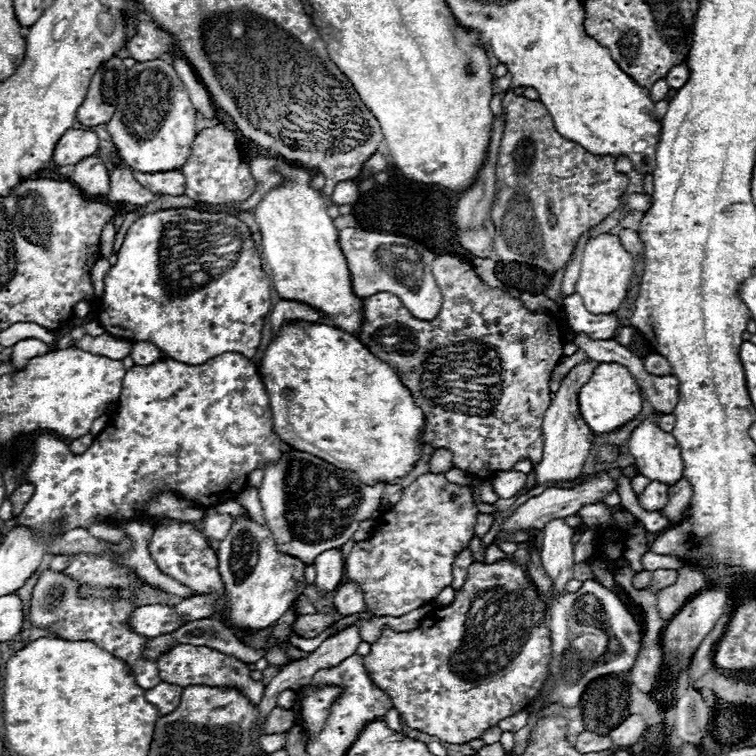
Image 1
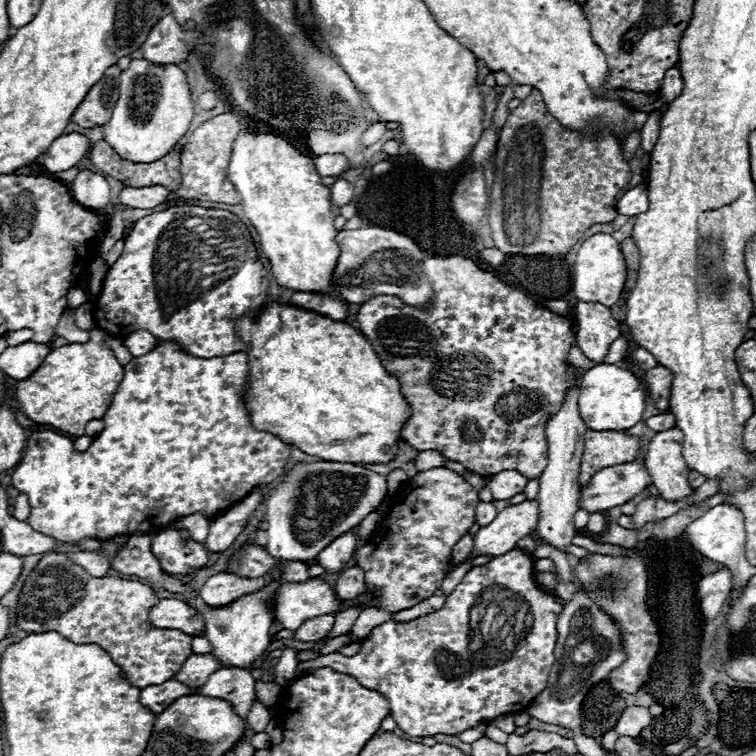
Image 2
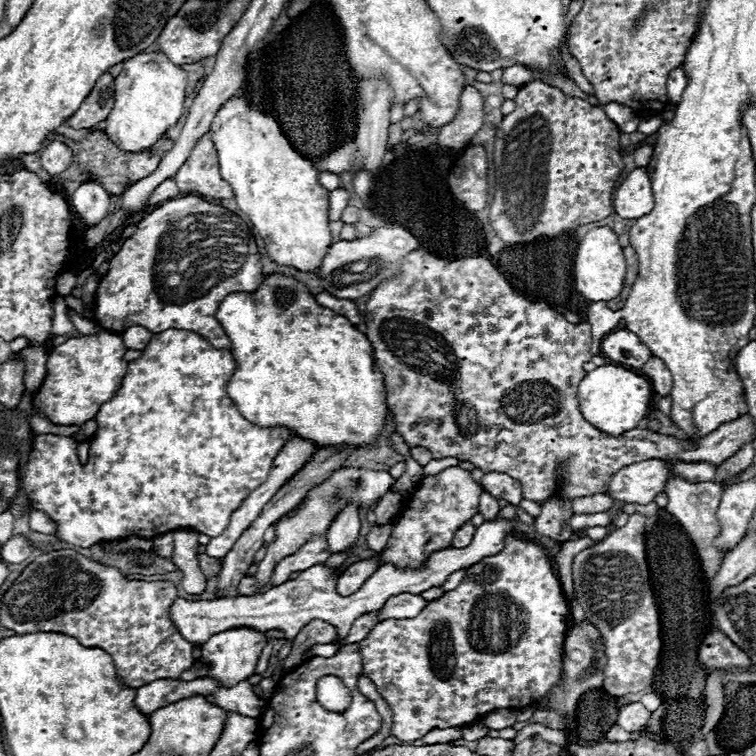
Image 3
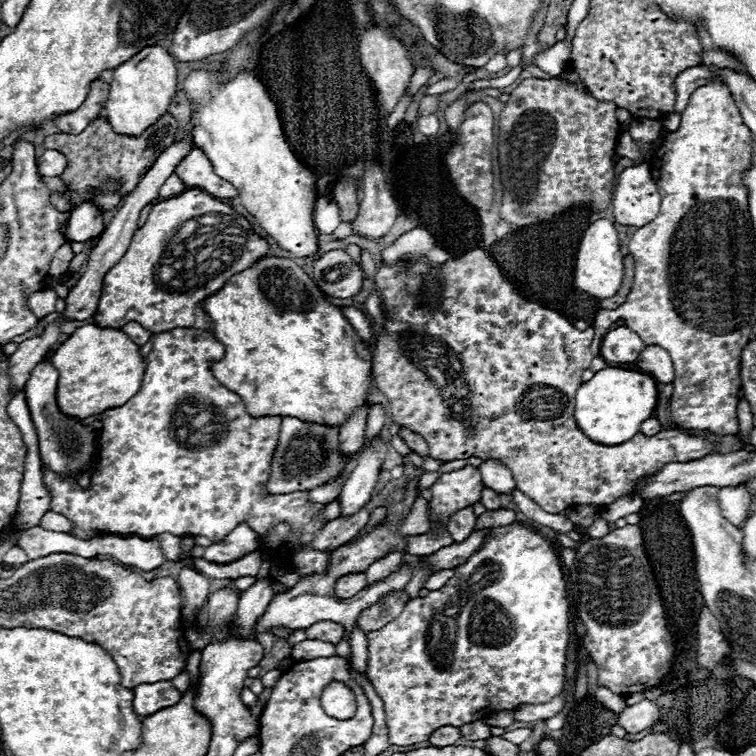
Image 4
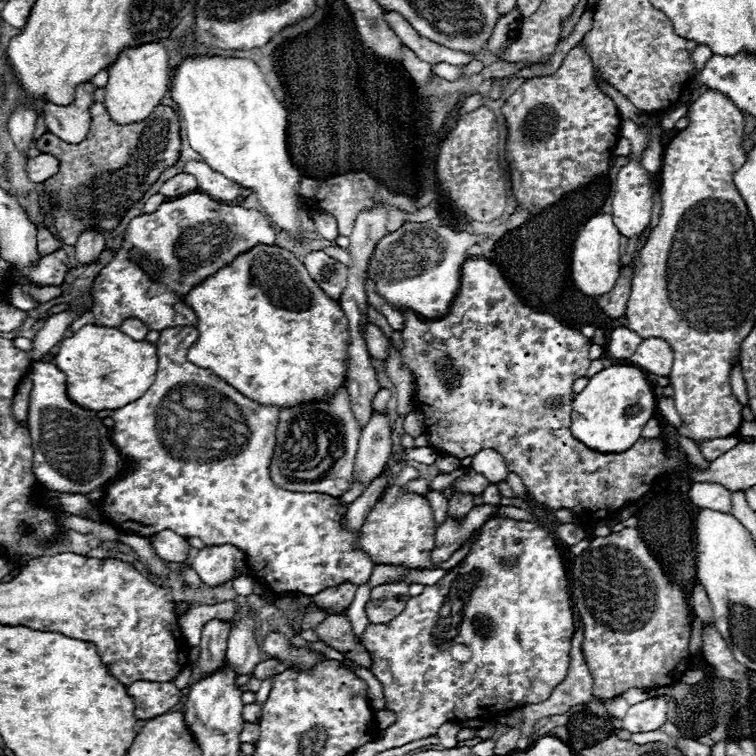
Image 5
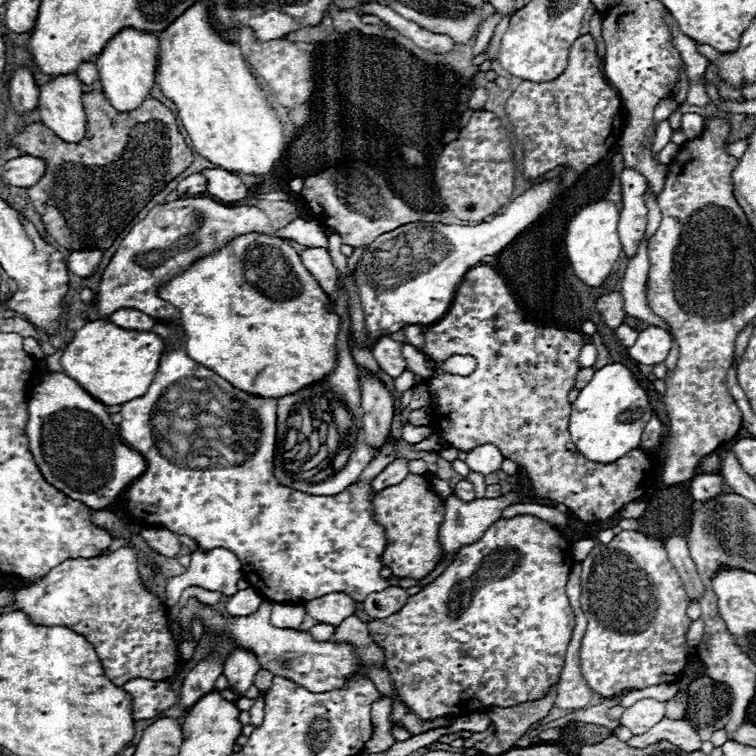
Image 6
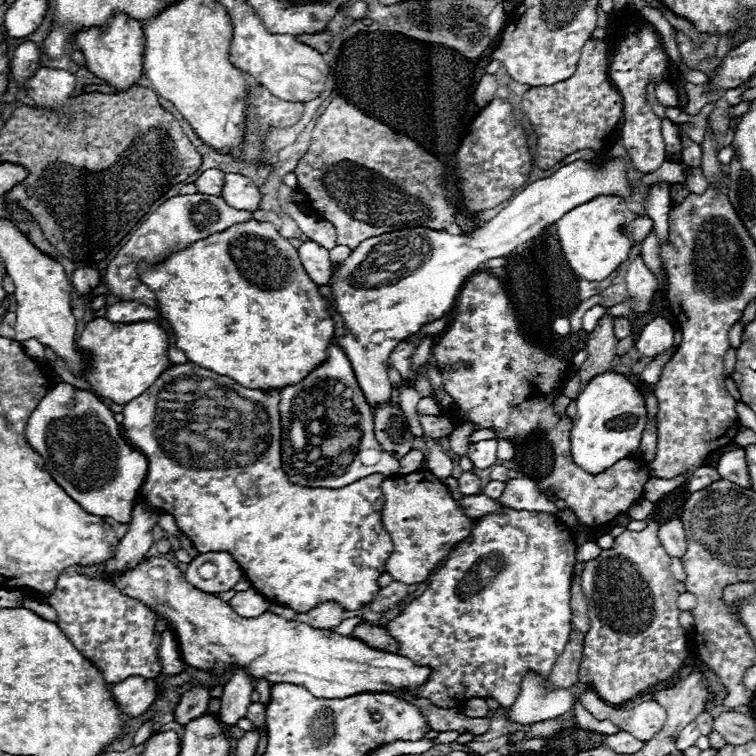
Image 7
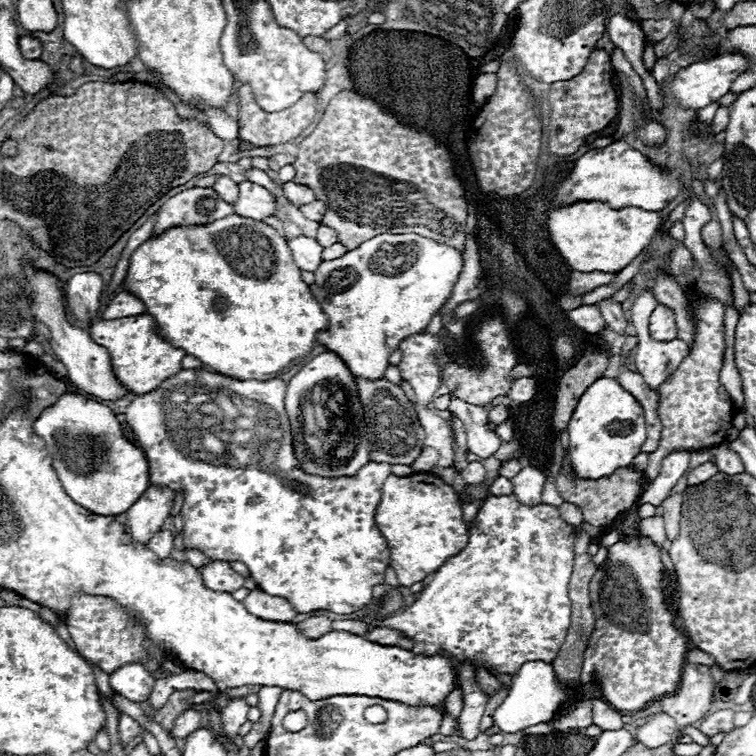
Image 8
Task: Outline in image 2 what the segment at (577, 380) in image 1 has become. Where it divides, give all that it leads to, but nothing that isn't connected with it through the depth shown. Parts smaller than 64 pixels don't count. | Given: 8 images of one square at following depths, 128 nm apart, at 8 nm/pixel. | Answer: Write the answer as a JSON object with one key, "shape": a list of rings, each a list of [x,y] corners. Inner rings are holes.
{"shape":[[[572,386],[566,392],[560,410],[546,420],[544,434],[548,440],[548,464],[538,478],[540,522],[536,532],[540,534],[540,538],[544,538],[550,546],[554,546],[560,552],[568,552],[568,546],[576,536],[574,514],[578,510],[578,490],[580,490],[578,476],[580,476],[580,464],[584,454],[584,434],[588,430],[578,414],[578,394],[580,394],[580,386]]]}

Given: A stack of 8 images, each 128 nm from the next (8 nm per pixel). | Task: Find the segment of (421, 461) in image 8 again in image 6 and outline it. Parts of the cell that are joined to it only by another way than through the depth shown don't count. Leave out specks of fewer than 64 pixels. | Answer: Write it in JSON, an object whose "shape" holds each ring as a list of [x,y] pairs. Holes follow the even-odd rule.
{"shape":[[[396,460],[396,462],[388,464],[388,466],[370,482],[370,486],[372,486],[372,496],[378,494],[380,490],[388,488],[388,486],[394,486],[394,484],[402,482],[402,480],[406,478],[406,474],[408,474],[408,466],[406,466],[406,464],[408,464],[408,460]]]}

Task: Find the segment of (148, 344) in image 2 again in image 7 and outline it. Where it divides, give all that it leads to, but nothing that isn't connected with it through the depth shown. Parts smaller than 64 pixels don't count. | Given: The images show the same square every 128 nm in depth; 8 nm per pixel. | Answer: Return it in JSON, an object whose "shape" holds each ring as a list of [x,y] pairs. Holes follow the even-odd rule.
{"shape":[[[118,302],[108,308],[106,318],[110,322],[132,324],[132,322],[148,322],[160,316],[158,310],[148,310],[148,306],[140,306],[140,302]]]}

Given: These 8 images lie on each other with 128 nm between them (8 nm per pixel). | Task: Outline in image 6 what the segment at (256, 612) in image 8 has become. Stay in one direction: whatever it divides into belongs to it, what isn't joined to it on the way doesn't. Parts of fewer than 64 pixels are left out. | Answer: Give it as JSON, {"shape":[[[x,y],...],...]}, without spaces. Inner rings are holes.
{"shape":[[[246,588],[246,590],[238,590],[228,602],[226,602],[226,612],[232,616],[232,618],[238,618],[238,616],[248,616],[248,614],[254,614],[260,606],[264,598],[252,590],[252,588]]]}

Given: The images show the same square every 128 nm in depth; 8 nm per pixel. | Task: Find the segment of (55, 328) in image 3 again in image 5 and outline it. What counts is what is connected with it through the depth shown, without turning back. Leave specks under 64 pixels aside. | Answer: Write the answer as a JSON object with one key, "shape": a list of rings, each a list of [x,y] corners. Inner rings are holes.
{"shape":[[[14,286],[12,290],[10,290],[10,302],[16,306],[16,308],[20,308],[20,310],[36,310],[38,308],[38,302],[34,302],[20,286]]]}

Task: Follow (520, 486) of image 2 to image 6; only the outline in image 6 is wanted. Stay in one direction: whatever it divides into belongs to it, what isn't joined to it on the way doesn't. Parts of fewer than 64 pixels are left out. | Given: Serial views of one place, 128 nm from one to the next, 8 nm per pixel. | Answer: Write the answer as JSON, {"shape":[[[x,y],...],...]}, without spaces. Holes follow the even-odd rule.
{"shape":[[[484,444],[484,446],[478,446],[476,450],[472,450],[466,458],[466,464],[470,466],[472,472],[480,472],[480,474],[492,474],[492,472],[498,472],[500,470],[500,464],[502,464],[504,456],[502,452],[492,446],[492,444]]]}

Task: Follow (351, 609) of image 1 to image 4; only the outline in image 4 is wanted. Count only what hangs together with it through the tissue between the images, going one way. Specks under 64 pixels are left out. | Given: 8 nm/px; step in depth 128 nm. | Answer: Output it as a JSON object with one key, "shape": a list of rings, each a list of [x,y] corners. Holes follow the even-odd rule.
{"shape":[[[416,498],[412,512],[406,516],[404,524],[400,526],[398,534],[404,536],[416,536],[416,534],[426,534],[428,532],[428,516],[426,516],[426,500],[424,498]],[[356,572],[356,574],[346,574],[342,576],[334,590],[336,590],[336,596],[338,598],[352,598],[354,594],[358,594],[362,588],[366,586],[366,574],[364,572]]]}

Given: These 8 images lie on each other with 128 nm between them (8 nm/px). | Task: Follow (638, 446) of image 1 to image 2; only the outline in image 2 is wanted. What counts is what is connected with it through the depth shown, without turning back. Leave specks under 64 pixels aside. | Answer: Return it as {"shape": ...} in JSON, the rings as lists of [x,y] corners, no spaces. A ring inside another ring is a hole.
{"shape":[[[676,426],[650,438],[644,462],[652,484],[664,498],[682,500],[694,492],[686,480],[688,466],[682,458],[682,432]]]}

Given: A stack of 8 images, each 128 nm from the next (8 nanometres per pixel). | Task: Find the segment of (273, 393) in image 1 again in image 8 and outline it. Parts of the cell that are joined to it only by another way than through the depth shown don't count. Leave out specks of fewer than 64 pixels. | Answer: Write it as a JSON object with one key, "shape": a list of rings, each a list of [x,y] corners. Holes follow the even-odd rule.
{"shape":[[[238,214],[222,218],[220,222],[212,222],[208,226],[190,226],[190,228],[176,226],[172,230],[166,230],[164,234],[160,234],[154,240],[146,240],[130,258],[130,268],[128,268],[128,274],[124,280],[124,288],[148,306],[148,314],[156,320],[160,334],[172,346],[182,348],[188,356],[194,356],[202,364],[210,366],[210,370],[230,376],[230,378],[236,378],[236,380],[256,380],[256,376],[258,376],[260,382],[266,382],[270,378],[260,378],[260,376],[282,374],[282,370],[288,368],[292,362],[296,362],[300,366],[306,360],[306,356],[312,352],[312,348],[316,344],[316,334],[320,330],[328,328],[328,316],[322,312],[322,308],[316,302],[316,298],[312,296],[308,284],[302,280],[300,268],[294,264],[294,258],[292,258],[286,238],[282,238],[272,226],[268,226],[264,222],[256,222],[252,218],[240,218]]]}

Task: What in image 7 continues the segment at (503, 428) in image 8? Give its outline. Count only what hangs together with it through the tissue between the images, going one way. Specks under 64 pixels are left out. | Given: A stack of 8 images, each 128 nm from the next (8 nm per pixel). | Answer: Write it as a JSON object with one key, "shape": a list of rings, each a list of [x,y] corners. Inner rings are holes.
{"shape":[[[498,440],[498,460],[500,462],[508,462],[508,460],[514,460],[516,456],[516,450],[510,442],[504,442],[504,440]]]}

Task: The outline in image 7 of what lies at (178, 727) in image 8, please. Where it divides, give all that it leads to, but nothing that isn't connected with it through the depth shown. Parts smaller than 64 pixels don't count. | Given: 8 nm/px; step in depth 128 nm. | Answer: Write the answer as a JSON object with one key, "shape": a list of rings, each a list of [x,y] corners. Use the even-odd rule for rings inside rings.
{"shape":[[[198,682],[190,684],[190,688],[182,694],[180,702],[174,708],[174,716],[178,724],[188,724],[192,718],[198,718],[204,714],[210,702],[210,690],[206,686],[200,686]]]}

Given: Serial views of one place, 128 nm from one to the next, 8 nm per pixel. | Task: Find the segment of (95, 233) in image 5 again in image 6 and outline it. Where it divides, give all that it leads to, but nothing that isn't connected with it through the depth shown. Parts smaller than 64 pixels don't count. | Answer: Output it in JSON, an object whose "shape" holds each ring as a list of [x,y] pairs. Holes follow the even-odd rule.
{"shape":[[[98,248],[96,250],[80,250],[80,252],[74,250],[68,256],[68,270],[86,278],[98,270],[100,260],[102,260],[102,252]]]}

